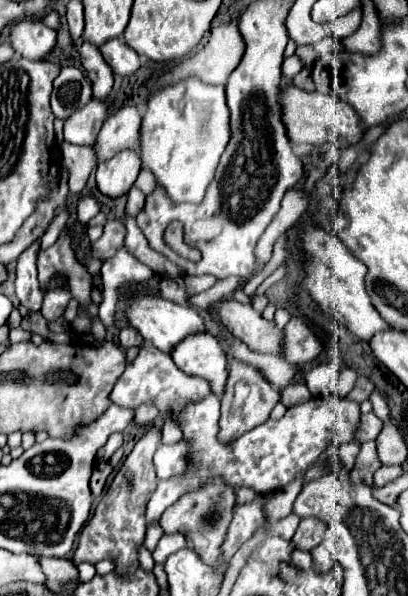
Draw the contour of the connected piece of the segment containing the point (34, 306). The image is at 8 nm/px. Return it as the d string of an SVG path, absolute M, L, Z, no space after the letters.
M40 238L34 240L20 256L16 264L16 296L22 306L26 306L32 312L38 312L42 306L42 290L38 286L38 274L36 274L36 258L40 250Z

